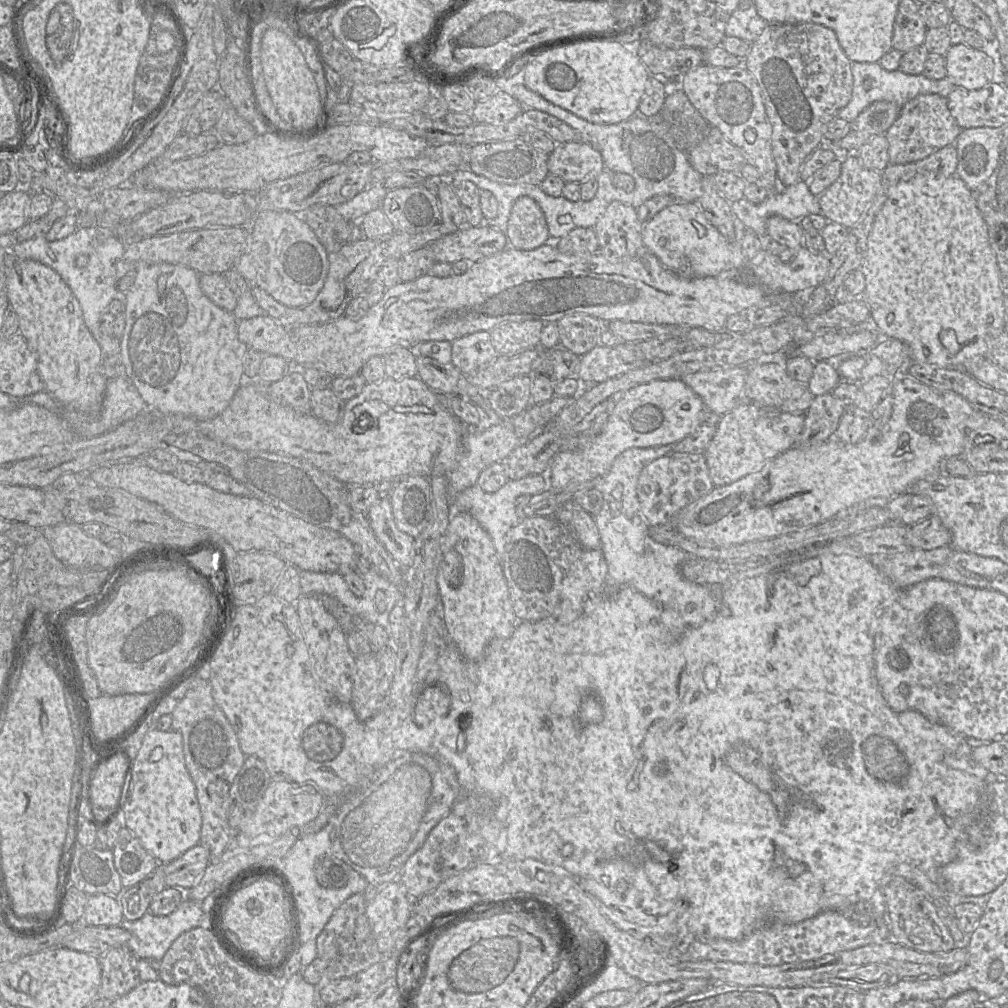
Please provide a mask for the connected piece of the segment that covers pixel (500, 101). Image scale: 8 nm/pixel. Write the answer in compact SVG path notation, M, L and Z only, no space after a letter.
M503 90L484 102L477 102L471 112L475 122L491 125L501 125L507 123L519 114L525 108L518 100Z

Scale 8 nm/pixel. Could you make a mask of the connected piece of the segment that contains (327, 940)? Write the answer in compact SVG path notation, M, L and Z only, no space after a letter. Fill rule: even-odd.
M363 893L350 896L337 908L317 938L317 953L318 957L327 963L324 982L355 977L383 960L366 915L366 901Z

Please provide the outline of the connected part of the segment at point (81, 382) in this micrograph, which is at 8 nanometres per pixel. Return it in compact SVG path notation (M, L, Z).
M4 251L4 291L10 309L19 321L19 333L37 359L37 370L44 390L64 405L83 413L101 409L108 378L104 372L103 350L86 326L80 303L62 277L51 267L35 260L19 258Z

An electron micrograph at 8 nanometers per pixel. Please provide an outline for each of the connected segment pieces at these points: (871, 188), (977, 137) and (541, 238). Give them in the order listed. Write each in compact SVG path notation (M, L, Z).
M856 153L843 154L840 175L820 196L821 214L827 221L839 223L848 230L867 210L881 183L881 172L867 169Z
M1003 127L962 129L954 146L958 164L955 175L971 190L984 183L996 168Z
M521 196L514 202L506 235L509 246L519 250L533 250L551 241L545 215L534 199Z

